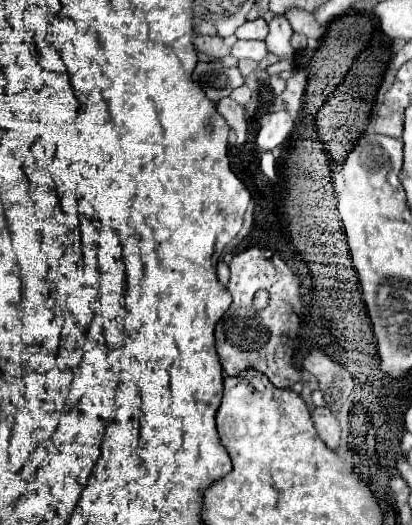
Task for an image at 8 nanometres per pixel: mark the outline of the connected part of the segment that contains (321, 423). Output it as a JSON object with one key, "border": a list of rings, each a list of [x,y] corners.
{"border":[[[316,407],[312,411],[312,423],[314,423],[314,429],[318,431],[318,437],[326,443],[326,447],[336,449],[338,441],[340,441],[340,423],[338,423],[338,419],[326,407]]]}

